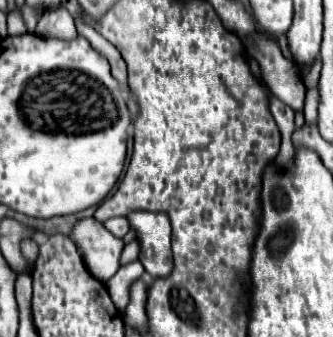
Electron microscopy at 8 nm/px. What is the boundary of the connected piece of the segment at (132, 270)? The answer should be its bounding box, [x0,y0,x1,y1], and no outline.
[105,261,145,311]

